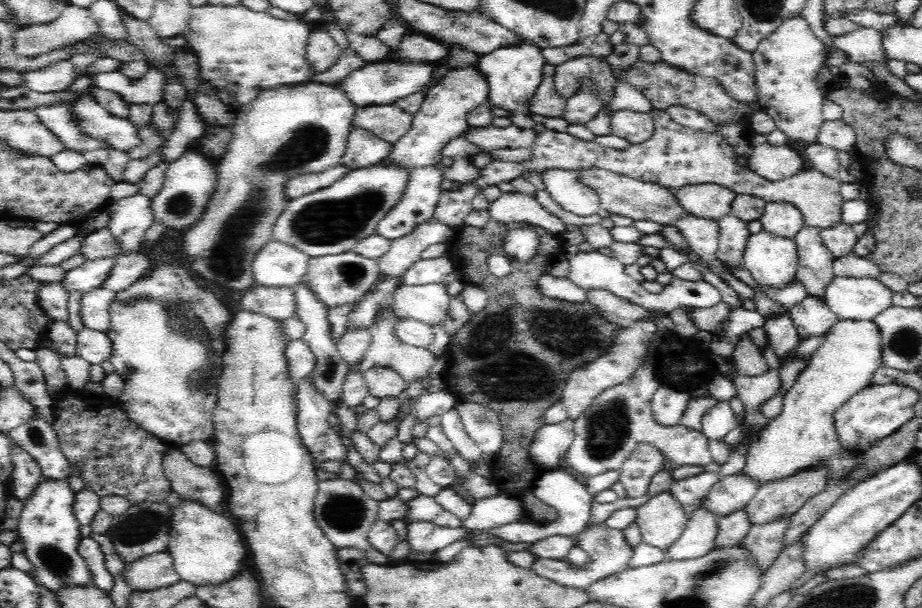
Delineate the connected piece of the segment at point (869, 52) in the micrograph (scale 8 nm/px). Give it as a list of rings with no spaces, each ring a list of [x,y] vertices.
[[[856,27],[852,32],[833,36],[833,44],[846,53],[851,53],[854,63],[866,64],[868,61],[888,60],[881,47],[881,32],[872,27]]]

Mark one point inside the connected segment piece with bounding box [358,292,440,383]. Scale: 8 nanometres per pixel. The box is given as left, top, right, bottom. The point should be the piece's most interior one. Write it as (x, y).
(413, 363)

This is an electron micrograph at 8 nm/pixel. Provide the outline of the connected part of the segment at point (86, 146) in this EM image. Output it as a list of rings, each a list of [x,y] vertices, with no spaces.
[[[58,103],[49,106],[39,106],[34,109],[40,124],[62,144],[66,150],[72,150],[86,155],[103,147],[103,144],[84,136],[69,117],[70,106],[73,103]]]

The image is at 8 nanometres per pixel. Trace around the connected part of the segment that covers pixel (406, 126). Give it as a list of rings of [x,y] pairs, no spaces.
[[[395,104],[368,106],[354,112],[354,123],[374,131],[392,144],[410,130],[414,119],[411,112]]]

